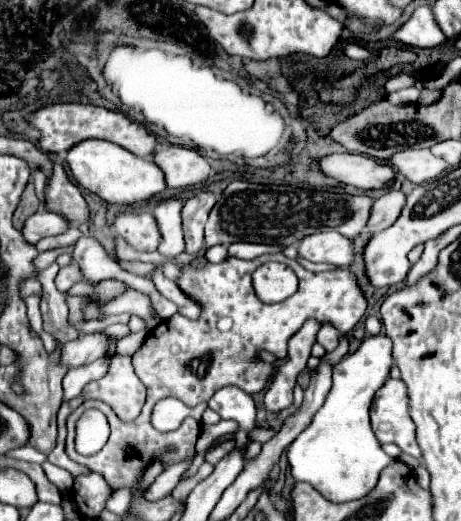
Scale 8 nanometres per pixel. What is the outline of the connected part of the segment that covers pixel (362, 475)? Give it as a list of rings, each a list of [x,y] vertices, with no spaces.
[[[386,334],[364,338],[354,354],[342,358],[334,368],[332,390],[312,422],[288,446],[290,474],[298,482],[308,482],[330,502],[350,502],[366,496],[378,482],[378,474],[392,458],[382,450],[370,426],[370,404],[376,390],[386,382],[392,360],[392,340]]]

